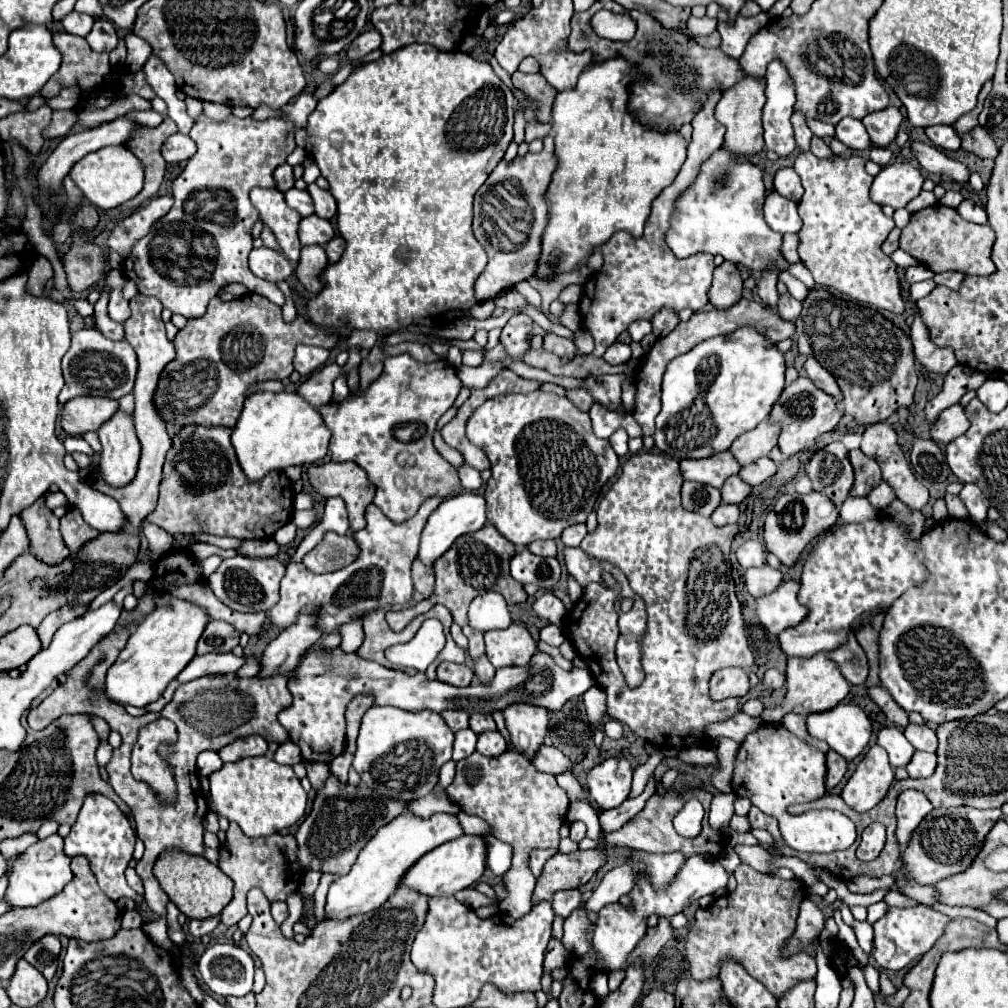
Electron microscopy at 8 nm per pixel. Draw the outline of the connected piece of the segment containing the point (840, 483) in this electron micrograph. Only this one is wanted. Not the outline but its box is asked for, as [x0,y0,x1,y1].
[806,442,854,508]

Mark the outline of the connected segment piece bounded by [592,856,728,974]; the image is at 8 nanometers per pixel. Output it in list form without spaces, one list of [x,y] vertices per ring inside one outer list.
[[[702,856],[688,858],[682,864],[682,868],[678,870],[678,874],[672,880],[672,884],[668,884],[664,890],[652,888],[650,880],[646,878],[646,868],[642,864],[634,866],[634,874],[636,874],[636,882],[634,882],[634,888],[628,894],[630,896],[630,908],[622,906],[620,902],[614,902],[614,904],[604,906],[598,912],[594,938],[592,938],[594,946],[596,946],[596,952],[598,952],[598,964],[596,964],[598,972],[606,972],[608,974],[612,970],[622,970],[626,966],[628,954],[636,948],[636,944],[646,934],[648,916],[656,914],[656,916],[670,918],[674,914],[682,912],[684,908],[688,908],[698,898],[714,894],[718,888],[726,888],[726,882],[728,882],[728,872],[722,868],[722,864],[718,860],[714,860],[714,862],[704,860]]]

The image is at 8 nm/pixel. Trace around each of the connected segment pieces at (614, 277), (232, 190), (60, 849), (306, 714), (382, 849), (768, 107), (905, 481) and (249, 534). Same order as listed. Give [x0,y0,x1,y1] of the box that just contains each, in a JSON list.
[[578,90,724,356],[122,92,318,318],[4,834,72,908],[278,646,594,764],[326,812,464,920],[762,62,796,157],[860,422,930,510],[146,426,292,540]]

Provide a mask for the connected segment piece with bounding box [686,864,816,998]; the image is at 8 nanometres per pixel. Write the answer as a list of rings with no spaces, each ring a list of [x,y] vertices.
[[[740,864],[734,870],[734,876],[738,880],[738,886],[734,892],[728,892],[720,898],[716,898],[708,908],[698,908],[694,914],[694,922],[690,926],[688,938],[686,938],[686,960],[690,964],[690,974],[696,980],[706,980],[718,976],[720,970],[720,960],[724,956],[732,956],[742,966],[750,976],[760,980],[768,990],[780,998],[790,986],[794,986],[798,980],[810,980],[816,976],[816,962],[808,954],[794,954],[790,958],[782,958],[782,946],[784,942],[792,936],[796,918],[798,918],[798,908],[800,902],[804,900],[804,886],[800,880],[782,880],[778,876],[768,876],[768,874],[758,874],[754,868]]]

